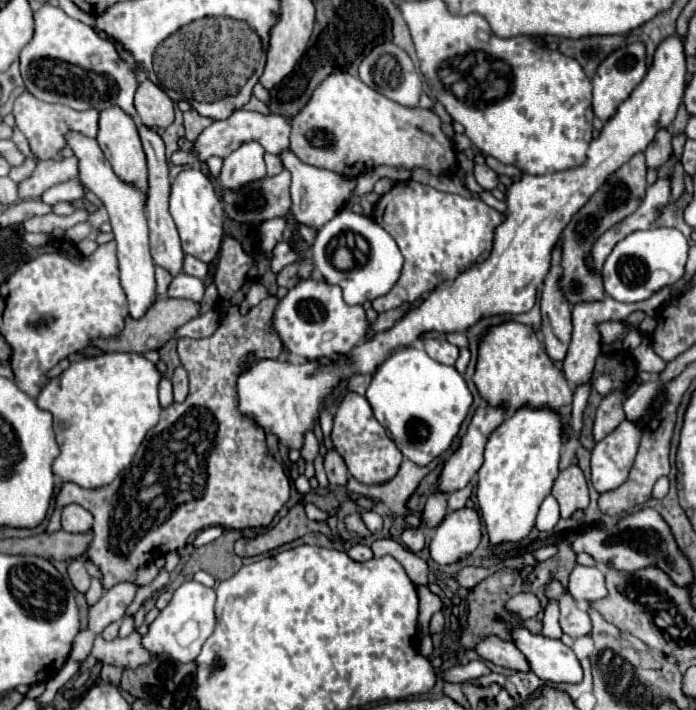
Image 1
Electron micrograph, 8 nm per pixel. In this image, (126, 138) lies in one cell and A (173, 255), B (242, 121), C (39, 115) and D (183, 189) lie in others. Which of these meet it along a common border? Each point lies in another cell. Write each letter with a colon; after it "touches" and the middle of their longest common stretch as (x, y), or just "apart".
A: touches (144, 154)
B: apart
C: touches (97, 125)
D: apart

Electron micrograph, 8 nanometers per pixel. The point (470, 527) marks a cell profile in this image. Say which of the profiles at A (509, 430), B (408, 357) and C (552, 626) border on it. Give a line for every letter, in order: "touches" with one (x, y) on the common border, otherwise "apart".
A: touches (480, 518)
B: apart
C: apart

